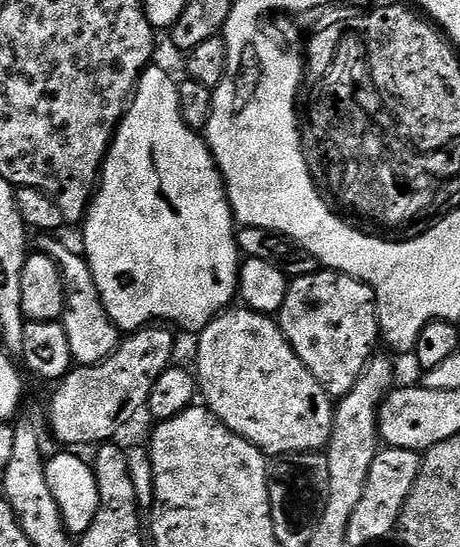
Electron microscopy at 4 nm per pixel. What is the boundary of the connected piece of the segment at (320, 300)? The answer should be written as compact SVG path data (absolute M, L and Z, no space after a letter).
M319 270L308 274L307 276L296 276L290 280L290 293L288 298L284 298L284 306L280 313L280 332L286 340L290 343L289 351L300 358L300 362L304 362L304 366L318 379L322 389L328 393L332 398L341 398L348 395L356 386L356 382L360 378L360 374L366 369L366 365L370 363L372 357L375 355L376 349L374 347L380 344L380 329L378 327L378 299L374 297L374 292L367 284L360 282L356 278L346 276L342 272L333 270Z

